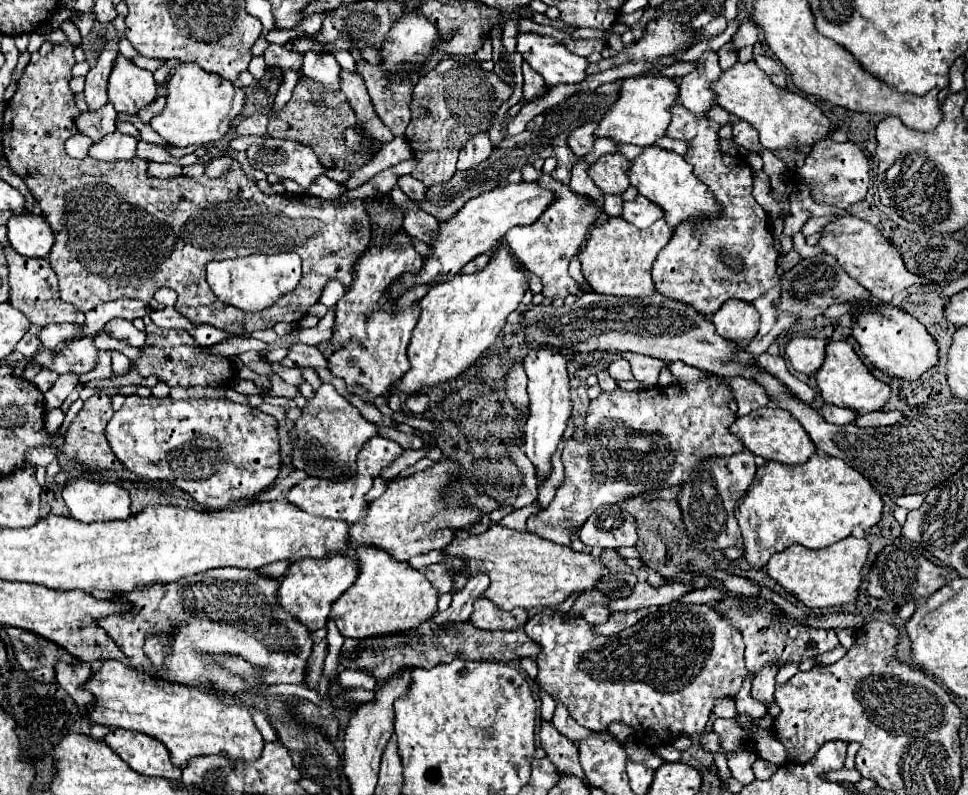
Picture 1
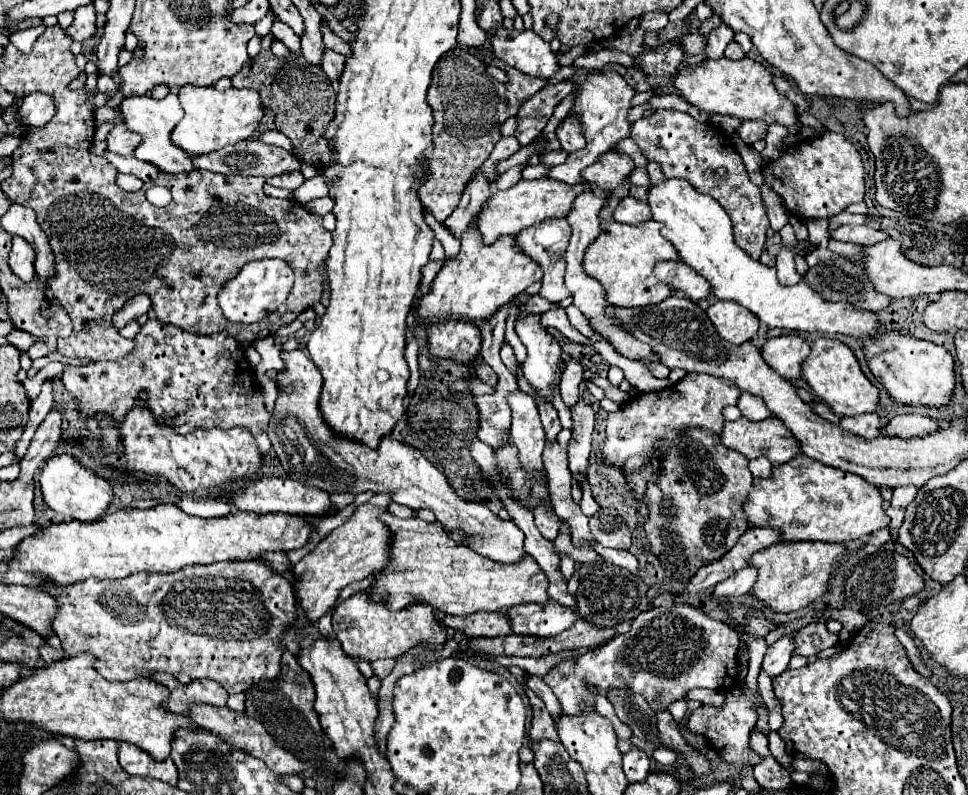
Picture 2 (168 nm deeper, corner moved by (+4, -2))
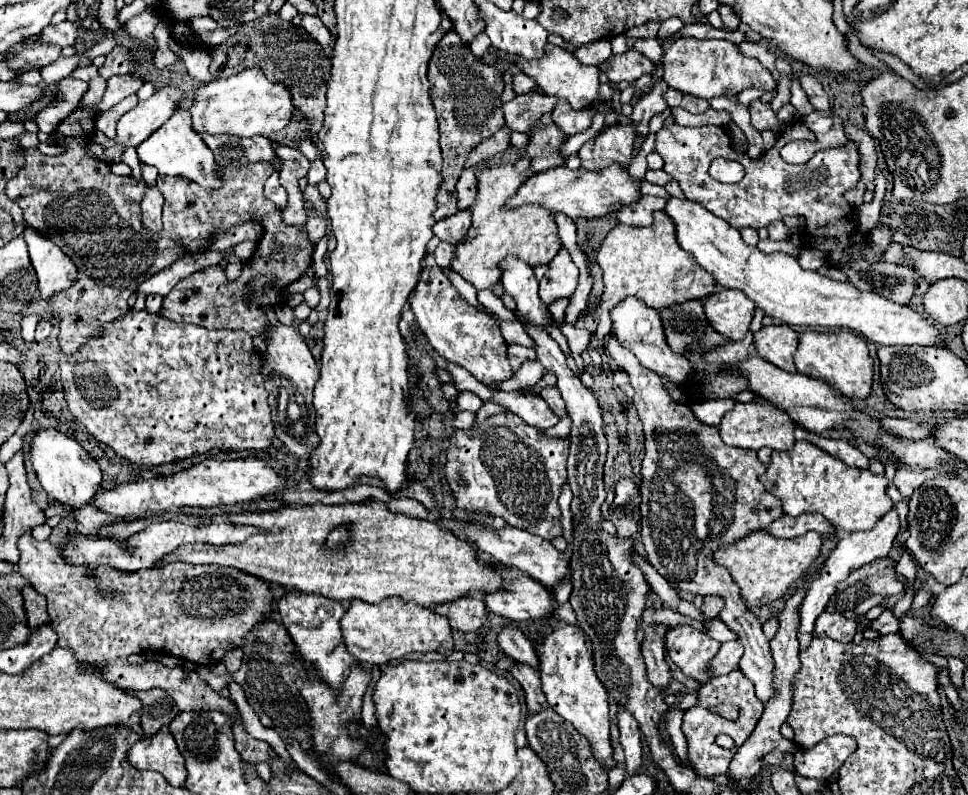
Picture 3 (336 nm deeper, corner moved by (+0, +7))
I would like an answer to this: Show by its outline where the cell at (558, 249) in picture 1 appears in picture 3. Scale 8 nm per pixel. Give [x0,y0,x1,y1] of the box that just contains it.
[539,249,579,305]

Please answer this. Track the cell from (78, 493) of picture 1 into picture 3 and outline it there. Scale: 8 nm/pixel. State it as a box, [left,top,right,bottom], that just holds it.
[31,429,101,505]

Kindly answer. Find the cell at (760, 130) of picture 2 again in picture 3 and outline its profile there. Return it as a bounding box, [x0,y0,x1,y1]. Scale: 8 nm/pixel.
[749,99,787,135]

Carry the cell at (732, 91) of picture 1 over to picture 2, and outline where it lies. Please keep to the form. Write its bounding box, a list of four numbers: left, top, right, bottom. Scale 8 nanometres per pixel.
[675,56,799,134]

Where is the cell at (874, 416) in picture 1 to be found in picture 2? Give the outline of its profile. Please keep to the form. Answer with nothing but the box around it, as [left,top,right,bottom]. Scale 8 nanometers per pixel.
[883,414,941,438]

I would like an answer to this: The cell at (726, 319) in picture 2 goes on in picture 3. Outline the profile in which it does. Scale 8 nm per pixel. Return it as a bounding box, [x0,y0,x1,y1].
[705,289,755,341]

